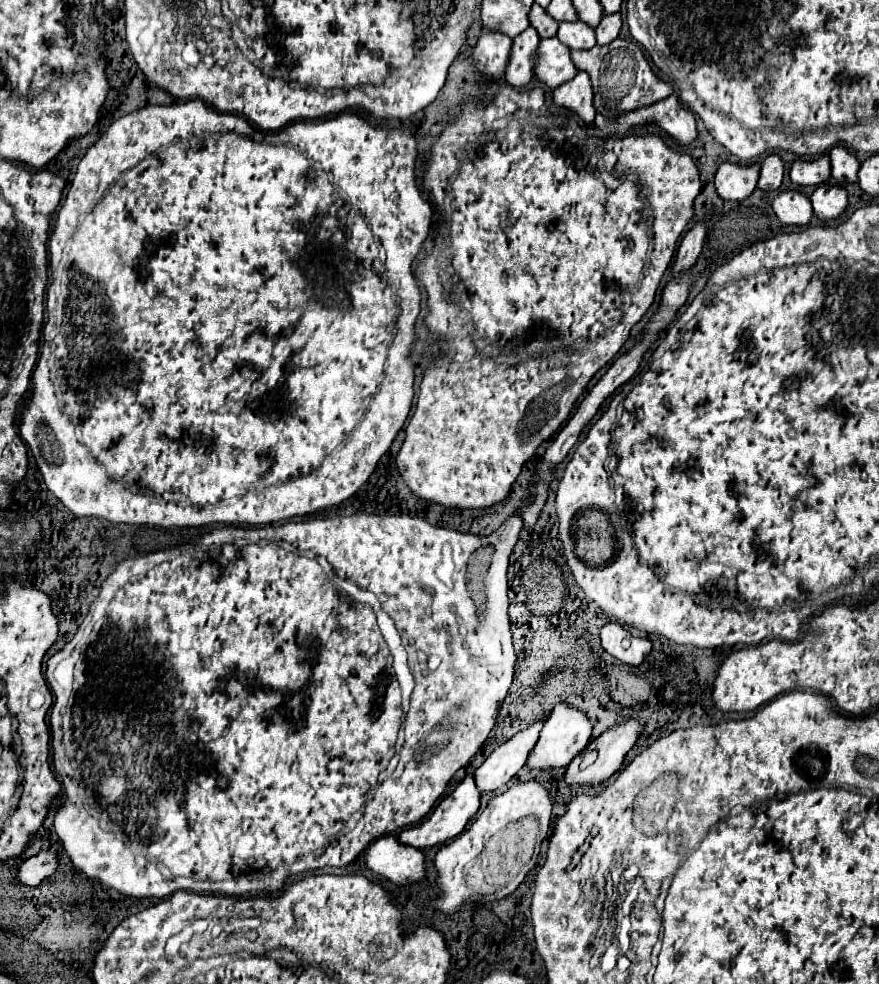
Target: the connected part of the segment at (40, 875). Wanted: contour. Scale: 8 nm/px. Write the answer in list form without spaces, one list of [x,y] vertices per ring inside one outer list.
[[[39,853],[35,857],[29,857],[21,863],[21,867],[17,869],[17,879],[19,883],[27,885],[27,887],[35,887],[39,885],[45,877],[49,877],[53,871],[57,869],[57,859],[53,853]]]

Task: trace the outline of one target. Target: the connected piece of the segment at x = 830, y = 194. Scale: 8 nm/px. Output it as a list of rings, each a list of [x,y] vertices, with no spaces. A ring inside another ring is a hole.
[[[821,183],[811,195],[811,203],[819,219],[837,219],[847,207],[847,191],[835,183]]]

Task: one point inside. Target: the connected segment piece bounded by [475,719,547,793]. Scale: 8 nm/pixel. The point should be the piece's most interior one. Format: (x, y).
(504, 762)

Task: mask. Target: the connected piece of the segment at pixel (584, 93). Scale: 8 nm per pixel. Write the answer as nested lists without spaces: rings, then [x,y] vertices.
[[[579,71],[571,81],[559,85],[553,91],[553,99],[559,107],[567,107],[575,111],[583,123],[593,123],[595,105],[593,105],[593,87],[591,79],[585,71]]]

